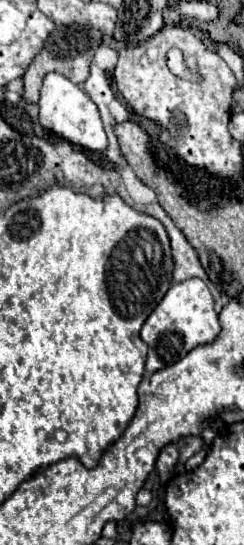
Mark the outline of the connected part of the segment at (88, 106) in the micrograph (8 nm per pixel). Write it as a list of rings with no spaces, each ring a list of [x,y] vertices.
[[[48,73],[44,77],[44,85],[42,85],[42,91],[40,91],[38,107],[40,107],[40,123],[42,123],[42,127],[54,131],[56,135],[62,135],[70,143],[82,145],[82,147],[92,149],[92,151],[104,151],[108,147],[98,107],[68,77],[64,77],[60,73]]]

